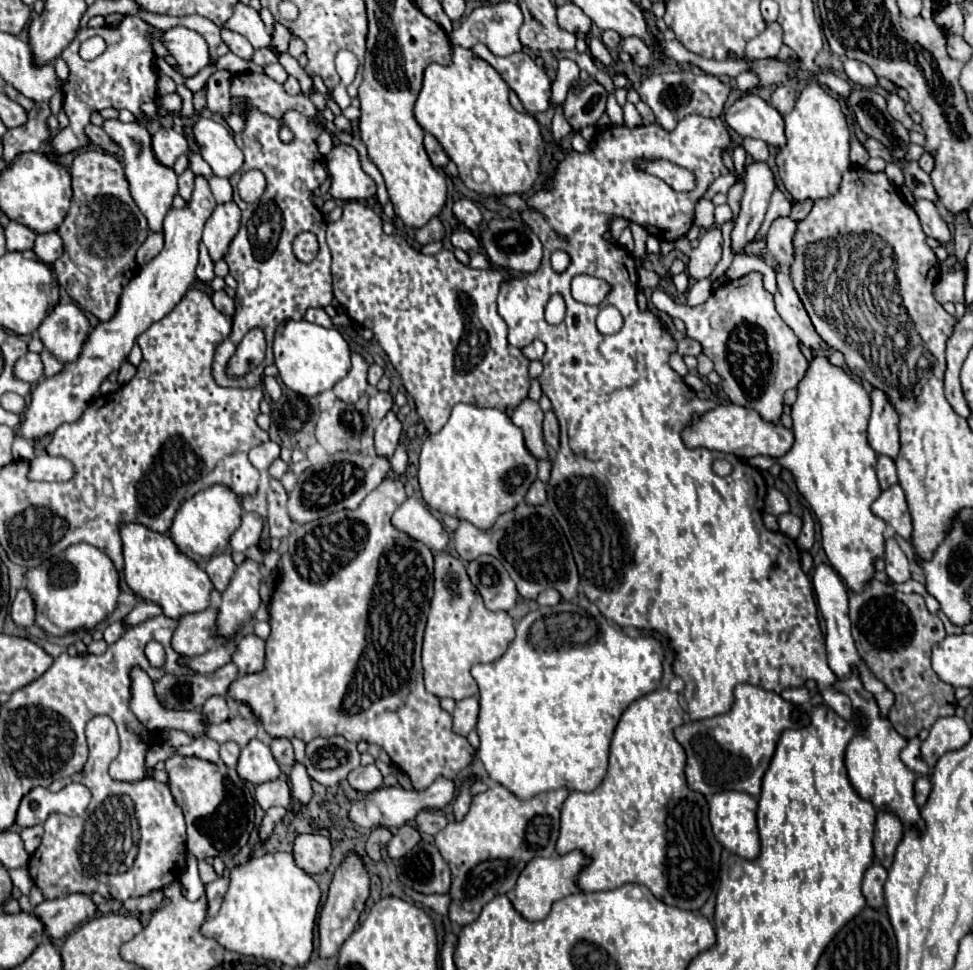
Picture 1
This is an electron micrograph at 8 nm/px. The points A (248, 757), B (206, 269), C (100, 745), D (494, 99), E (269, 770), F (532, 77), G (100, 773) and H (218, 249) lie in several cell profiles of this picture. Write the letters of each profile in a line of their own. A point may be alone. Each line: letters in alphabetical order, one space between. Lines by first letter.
A E
B
C G
D
F
H

